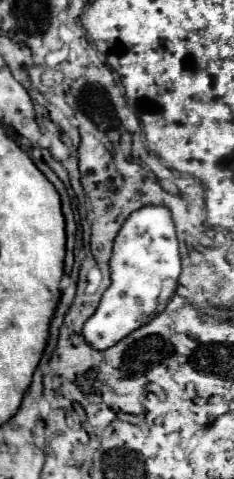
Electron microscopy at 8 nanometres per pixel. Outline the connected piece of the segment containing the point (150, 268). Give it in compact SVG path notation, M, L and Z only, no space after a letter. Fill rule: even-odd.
M158 205L142 207L136 213L132 213L132 217L128 217L128 221L122 225L122 229L116 237L110 271L112 271L112 285L104 291L96 313L86 321L84 331L82 331L88 345L98 351L110 349L112 345L116 345L118 341L128 337L132 331L148 325L152 321L152 315L160 313L166 307L166 303L170 301L170 297L176 293L178 277L180 277L180 251L178 251L174 223L172 223L170 211L166 207L158 207Z

